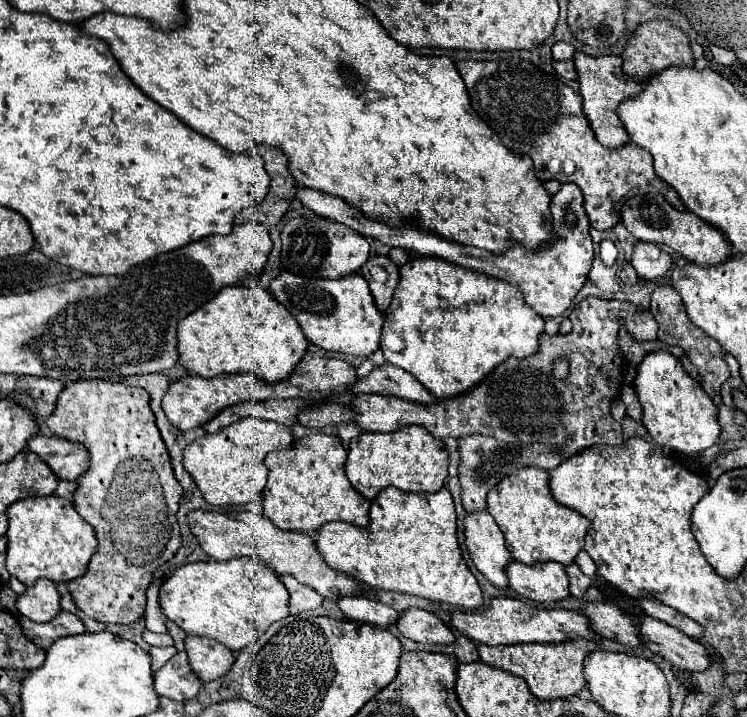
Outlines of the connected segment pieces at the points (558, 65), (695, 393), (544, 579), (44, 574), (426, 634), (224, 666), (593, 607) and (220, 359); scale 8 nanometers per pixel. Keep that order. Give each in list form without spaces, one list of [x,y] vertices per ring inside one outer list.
[[[553,60],[553,68],[567,80],[575,80],[577,78],[577,70],[573,66],[573,60]]]
[[[655,350],[647,354],[637,366],[633,388],[643,406],[643,424],[657,444],[683,454],[697,454],[719,440],[721,426],[717,424],[717,406],[671,352]]]
[[[511,560],[507,564],[509,588],[523,598],[535,602],[555,602],[569,596],[569,582],[563,566],[559,562],[539,562],[539,564],[521,564]]]
[[[57,496],[17,500],[7,508],[7,520],[7,570],[25,586],[33,586],[39,578],[69,582],[85,574],[97,538],[91,524],[77,514],[71,500]]]
[[[407,608],[395,622],[397,630],[421,644],[453,644],[453,632],[433,612],[421,608]]]
[[[187,636],[185,652],[191,670],[201,678],[201,682],[225,676],[235,662],[235,654],[231,654],[225,646],[219,646],[219,642],[211,642],[211,638]]]
[[[585,602],[581,606],[581,614],[587,616],[589,628],[611,640],[619,640],[629,646],[641,646],[639,632],[635,630],[635,622],[623,614],[615,604],[609,602]]]
[[[225,286],[213,300],[205,302],[177,324],[179,364],[189,374],[203,378],[255,372],[265,382],[275,384],[289,378],[291,368],[299,364],[307,346],[309,342],[303,338],[295,318],[261,286]]]

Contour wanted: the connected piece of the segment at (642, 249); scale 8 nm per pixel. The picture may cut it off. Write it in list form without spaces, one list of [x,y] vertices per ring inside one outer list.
[[[637,242],[631,256],[631,266],[645,280],[661,280],[671,268],[671,256],[653,242]]]

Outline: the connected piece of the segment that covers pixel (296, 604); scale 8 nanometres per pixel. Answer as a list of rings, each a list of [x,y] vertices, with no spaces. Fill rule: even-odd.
[[[283,574],[279,576],[279,580],[285,584],[285,588],[289,590],[291,594],[291,600],[289,600],[289,614],[297,614],[297,612],[305,612],[305,610],[315,610],[321,606],[323,598],[309,586],[297,582],[295,578]]]

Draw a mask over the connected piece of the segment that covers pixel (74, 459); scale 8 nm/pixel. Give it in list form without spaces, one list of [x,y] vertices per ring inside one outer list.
[[[37,434],[27,442],[27,450],[37,454],[61,480],[77,480],[87,468],[87,452],[83,446],[75,446],[75,442],[63,438]]]

